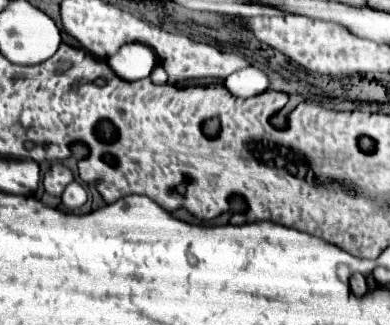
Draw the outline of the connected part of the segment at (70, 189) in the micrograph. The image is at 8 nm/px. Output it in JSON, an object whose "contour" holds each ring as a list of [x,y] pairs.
{"contour":[[[77,181],[69,183],[69,185],[65,187],[63,195],[61,195],[63,207],[65,207],[65,209],[71,209],[71,211],[73,211],[73,209],[79,209],[85,201],[87,201],[87,193],[85,193],[85,189],[83,189]]]}

